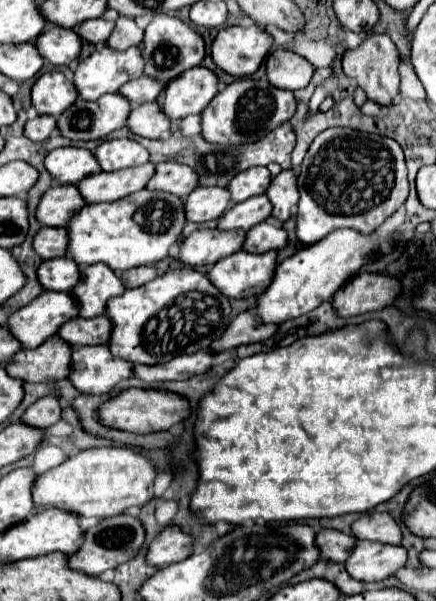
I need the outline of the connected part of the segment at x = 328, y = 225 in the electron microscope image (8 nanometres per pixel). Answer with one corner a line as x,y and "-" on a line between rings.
328,128
320,132
302,162
298,178
298,240
314,244
336,228
356,228
362,234
376,230
406,202
406,174
402,146
392,138
364,134
352,128

